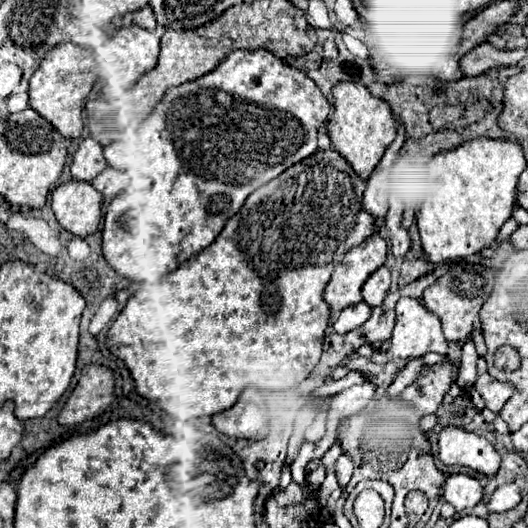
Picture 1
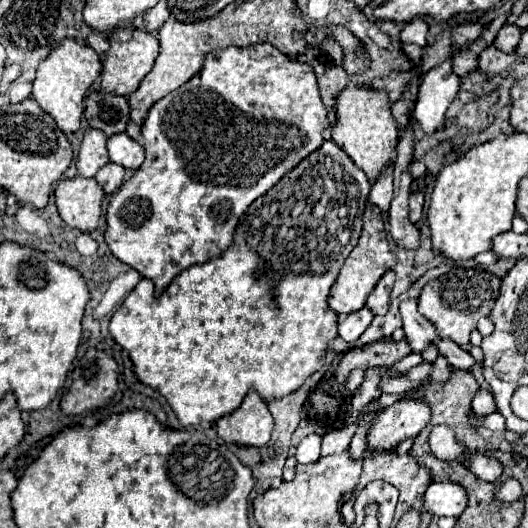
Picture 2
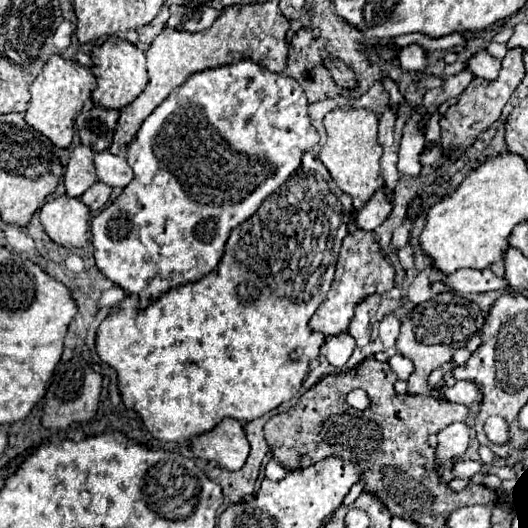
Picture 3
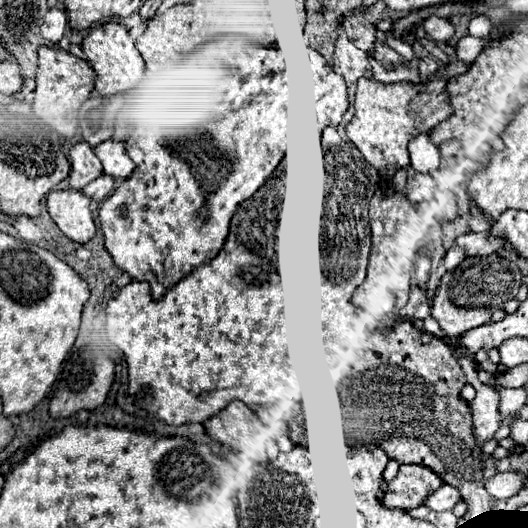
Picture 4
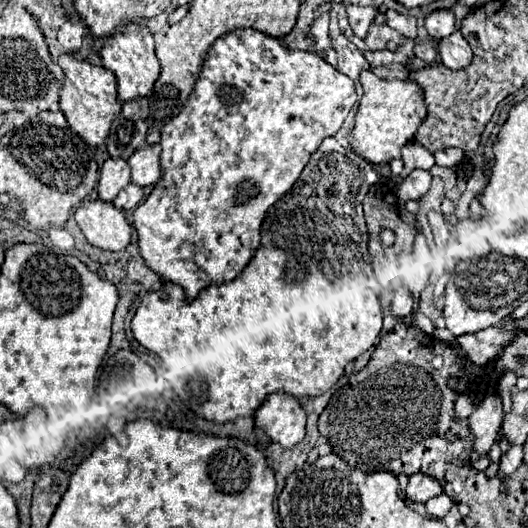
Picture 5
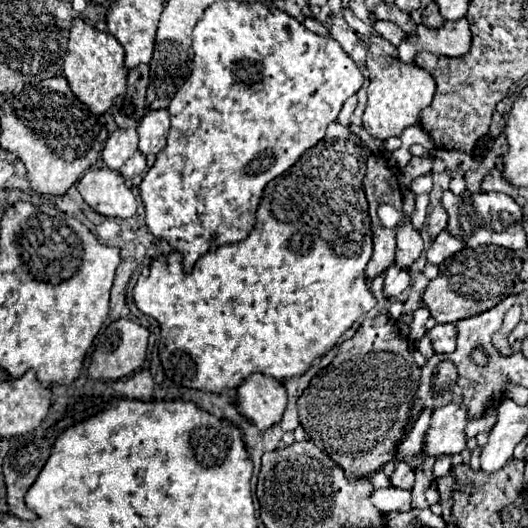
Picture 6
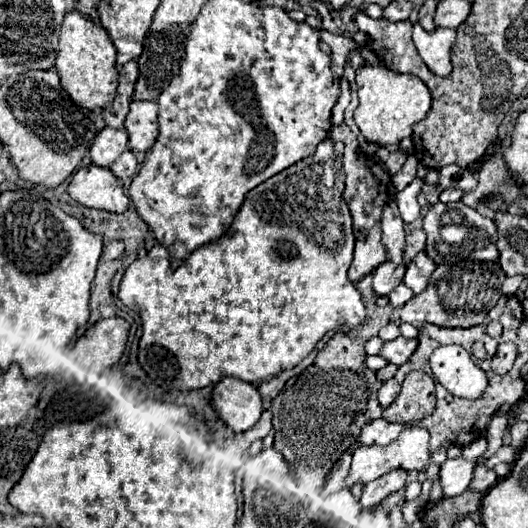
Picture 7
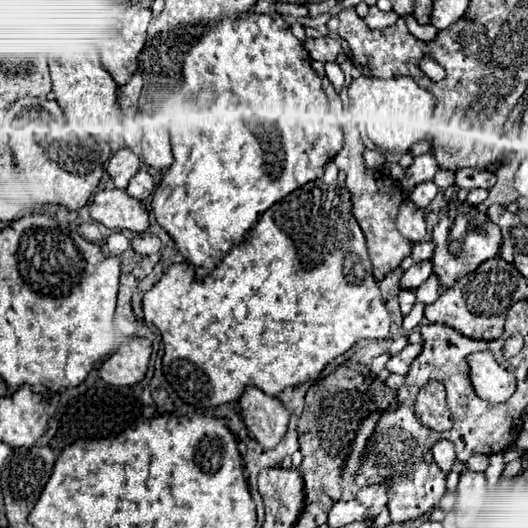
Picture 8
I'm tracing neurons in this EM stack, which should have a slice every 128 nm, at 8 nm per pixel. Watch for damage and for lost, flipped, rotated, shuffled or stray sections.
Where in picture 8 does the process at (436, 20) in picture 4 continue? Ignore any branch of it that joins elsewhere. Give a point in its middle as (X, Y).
(447, 9)

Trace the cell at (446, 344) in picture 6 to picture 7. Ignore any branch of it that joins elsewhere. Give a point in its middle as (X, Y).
(398, 352)

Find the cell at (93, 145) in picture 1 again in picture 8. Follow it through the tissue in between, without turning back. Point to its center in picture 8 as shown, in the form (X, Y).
(125, 165)

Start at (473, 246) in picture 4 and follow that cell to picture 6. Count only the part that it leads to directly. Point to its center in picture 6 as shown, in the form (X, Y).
(444, 245)

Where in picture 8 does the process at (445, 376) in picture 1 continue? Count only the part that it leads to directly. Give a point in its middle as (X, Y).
(284, 491)

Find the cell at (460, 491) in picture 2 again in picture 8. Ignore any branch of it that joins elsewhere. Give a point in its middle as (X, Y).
(343, 513)

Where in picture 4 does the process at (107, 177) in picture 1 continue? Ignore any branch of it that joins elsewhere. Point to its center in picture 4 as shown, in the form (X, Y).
(100, 189)

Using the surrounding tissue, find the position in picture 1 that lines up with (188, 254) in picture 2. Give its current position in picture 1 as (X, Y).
(186, 248)

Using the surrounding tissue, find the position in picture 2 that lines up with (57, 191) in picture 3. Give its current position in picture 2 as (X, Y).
(73, 175)

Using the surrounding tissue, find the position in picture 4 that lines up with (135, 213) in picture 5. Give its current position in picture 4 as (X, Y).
(110, 205)

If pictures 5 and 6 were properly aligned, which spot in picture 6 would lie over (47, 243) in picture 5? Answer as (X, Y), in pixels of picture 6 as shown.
(46, 208)

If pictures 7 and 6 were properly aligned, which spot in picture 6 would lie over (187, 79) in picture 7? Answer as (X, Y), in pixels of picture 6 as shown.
(196, 79)

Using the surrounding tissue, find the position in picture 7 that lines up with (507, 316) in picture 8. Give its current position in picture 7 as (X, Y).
(487, 314)

